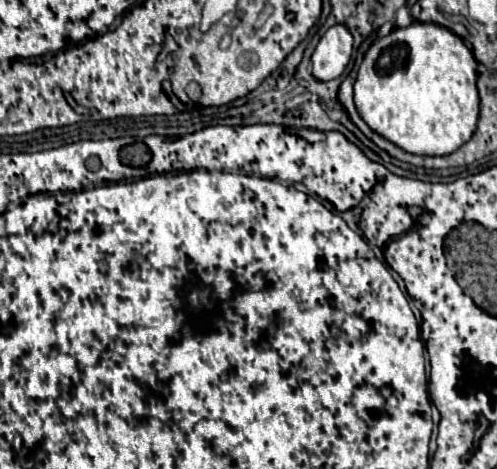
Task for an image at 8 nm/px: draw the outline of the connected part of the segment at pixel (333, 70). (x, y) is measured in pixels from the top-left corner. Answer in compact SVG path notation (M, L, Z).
M332 26L318 42L312 54L314 78L326 82L338 78L352 56L352 36L344 26Z

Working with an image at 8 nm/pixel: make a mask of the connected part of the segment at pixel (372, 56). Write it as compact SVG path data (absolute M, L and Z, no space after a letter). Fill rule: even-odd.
M414 22L406 28L394 28L390 34L382 36L380 40L376 40L364 54L364 60L358 68L358 76L354 82L354 106L360 114L360 118L380 136L384 136L386 140L390 140L392 144L400 146L404 152L410 154L420 154L420 156L444 156L444 154L452 154L452 150L458 150L460 146L464 146L464 142L468 142L468 138L472 138L472 134L476 132L476 122L480 116L480 96L478 96L478 86L476 86L476 78L478 78L478 62L472 56L470 48L462 42L460 36L456 36L454 32L450 32L444 26L432 24L432 22Z

